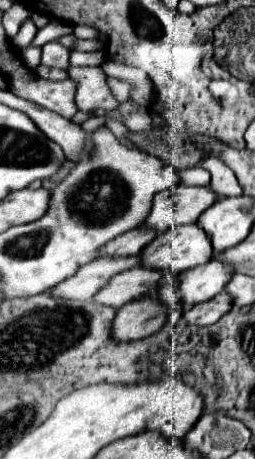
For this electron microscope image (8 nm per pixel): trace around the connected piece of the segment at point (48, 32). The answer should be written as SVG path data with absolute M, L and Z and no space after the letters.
M53 19L46 26L37 31L31 45L42 47L49 41L57 40L64 35L72 34L72 32L72 25Z

